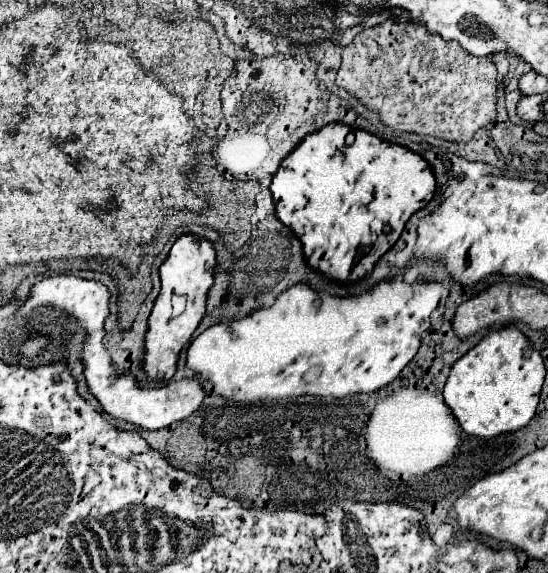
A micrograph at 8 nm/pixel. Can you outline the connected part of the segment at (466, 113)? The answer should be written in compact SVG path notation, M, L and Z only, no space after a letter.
M395 18L361 30L353 42L343 48L343 62L337 72L337 86L355 94L367 108L377 110L389 128L451 142L469 142L479 128L495 120L495 80L497 68L491 58L471 56L457 42L447 42L439 34L431 34L425 24L399 22Z

